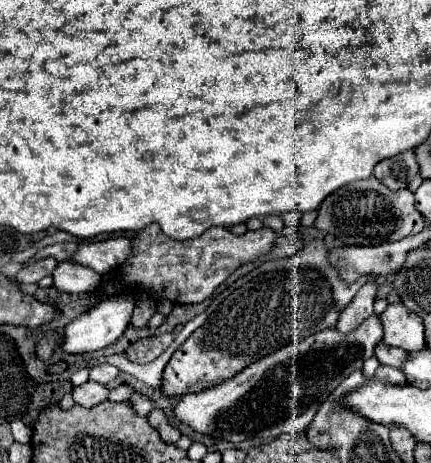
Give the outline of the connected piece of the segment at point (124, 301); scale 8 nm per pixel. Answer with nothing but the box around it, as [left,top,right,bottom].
[61,295,135,355]

